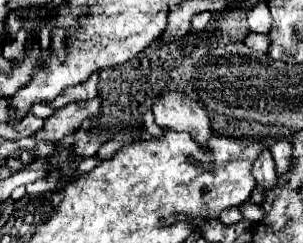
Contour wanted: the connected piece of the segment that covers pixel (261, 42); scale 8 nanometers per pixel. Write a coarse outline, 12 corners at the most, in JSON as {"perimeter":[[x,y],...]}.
{"perimeter":[[257,32],[245,38],[251,50],[267,52],[269,38],[267,34]]}

